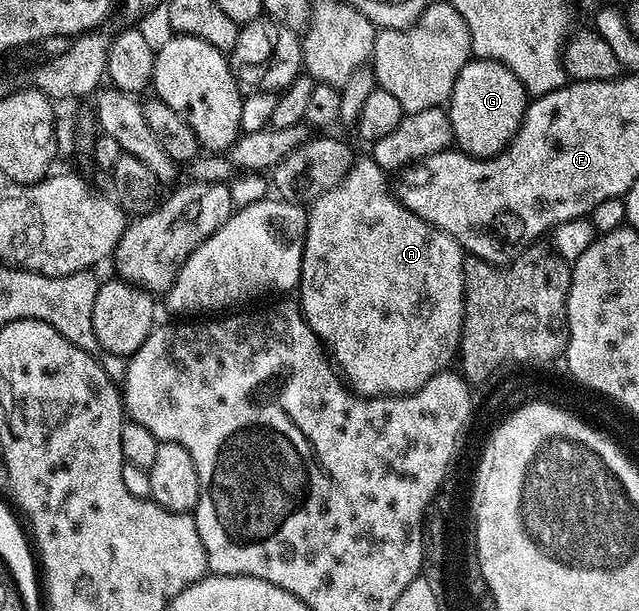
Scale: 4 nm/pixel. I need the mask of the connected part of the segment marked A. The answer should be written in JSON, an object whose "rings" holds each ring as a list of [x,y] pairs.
{"rings":[[[358,156],[358,157],[355,157],[355,159],[354,159],[354,163],[353,163],[353,164],[352,164],[352,168],[351,168],[351,169],[350,169],[350,171],[349,171],[349,172],[348,172],[348,176],[344,176],[344,180],[343,180],[343,181],[342,181],[342,183],[340,183],[340,184],[339,184],[339,185],[338,185],[338,186],[337,186],[337,187],[336,187],[336,188],[332,188],[332,189],[331,189],[331,190],[329,190],[329,191],[328,191],[328,192],[324,192],[324,196],[320,196],[320,197],[319,197],[319,198],[318,198],[318,199],[317,199],[317,200],[315,200],[315,202],[312,202],[312,203],[309,203],[309,206],[308,206],[308,213],[307,213],[307,216],[306,216],[306,239],[305,239],[305,240],[304,240],[304,252],[303,252],[303,253],[302,253],[302,281],[301,281],[301,282],[299,282],[299,283],[298,283],[298,285],[297,285],[297,287],[296,287],[296,298],[297,298],[297,301],[298,301],[298,302],[299,302],[299,303],[300,303],[300,305],[301,305],[301,308],[302,308],[302,314],[303,314],[303,315],[304,315],[304,316],[305,316],[305,317],[306,317],[306,323],[307,323],[307,324],[309,324],[309,325],[310,325],[310,327],[311,327],[311,328],[312,328],[312,332],[313,332],[313,333],[314,333],[314,335],[315,335],[315,336],[317,336],[317,338],[318,338],[318,340],[319,340],[319,343],[321,343],[321,345],[322,345],[322,346],[323,346],[323,347],[324,347],[324,349],[325,349],[325,351],[326,351],[326,353],[327,353],[327,355],[328,355],[328,357],[329,357],[329,359],[330,359],[330,361],[331,361],[331,363],[333,363],[333,365],[334,365],[334,366],[335,366],[335,367],[337,367],[337,369],[338,369],[338,370],[339,370],[339,371],[340,371],[340,374],[341,374],[341,377],[342,377],[342,378],[343,378],[343,379],[344,379],[344,382],[345,382],[345,385],[346,385],[346,386],[347,386],[347,387],[349,387],[349,389],[351,389],[351,390],[353,390],[353,391],[354,391],[354,393],[356,393],[356,394],[361,394],[361,395],[362,395],[362,397],[363,397],[363,398],[376,398],[376,397],[379,397],[379,396],[409,396],[409,395],[411,395],[411,394],[413,394],[413,393],[414,393],[414,391],[415,391],[415,390],[418,390],[418,389],[420,389],[420,388],[421,388],[421,386],[423,386],[423,385],[424,385],[424,383],[425,383],[425,382],[426,382],[426,381],[428,381],[428,379],[429,379],[429,378],[431,378],[431,377],[432,377],[432,376],[436,376],[436,375],[437,375],[437,374],[438,374],[438,373],[439,373],[439,372],[441,372],[441,370],[445,370],[445,369],[447,369],[447,367],[449,367],[449,366],[450,366],[450,365],[451,365],[451,364],[450,364],[450,363],[449,363],[449,362],[450,362],[450,361],[452,361],[452,360],[453,360],[453,358],[454,358],[454,361],[455,361],[455,358],[456,358],[456,355],[457,355],[457,354],[458,354],[458,353],[459,353],[459,350],[460,350],[460,347],[461,347],[461,345],[462,345],[462,321],[463,321],[463,320],[464,320],[464,300],[465,300],[465,299],[466,299],[466,281],[465,281],[465,280],[464,280],[464,268],[463,268],[463,267],[462,267],[462,264],[463,264],[463,261],[464,261],[464,251],[463,251],[463,249],[462,249],[462,245],[461,245],[461,244],[459,244],[459,242],[458,242],[458,241],[457,241],[457,240],[455,240],[455,239],[454,239],[454,238],[453,238],[453,237],[452,237],[452,236],[448,236],[448,235],[447,235],[447,234],[446,234],[446,233],[445,233],[445,232],[444,232],[444,231],[442,231],[442,230],[437,230],[437,229],[436,229],[436,228],[435,228],[435,226],[429,226],[429,224],[428,224],[428,223],[427,223],[427,222],[425,222],[425,220],[424,220],[424,219],[423,219],[423,218],[421,218],[421,217],[420,217],[420,216],[416,216],[416,215],[415,215],[415,214],[413,214],[413,213],[412,213],[412,212],[411,212],[411,211],[410,211],[410,210],[409,210],[409,209],[408,209],[408,208],[404,208],[404,204],[403,204],[403,203],[402,203],[402,201],[400,201],[400,200],[399,200],[399,199],[398,199],[398,197],[396,197],[396,196],[395,196],[395,195],[394,195],[394,192],[393,192],[393,189],[392,189],[392,186],[391,186],[391,183],[390,183],[390,182],[389,182],[389,181],[388,181],[388,182],[387,182],[387,183],[386,183],[386,178],[388,178],[388,174],[387,174],[387,171],[384,171],[384,170],[381,170],[381,169],[380,169],[380,168],[379,168],[379,167],[378,167],[378,165],[377,165],[377,164],[376,164],[376,160],[375,160],[375,159],[374,159],[374,158],[373,158],[373,156],[366,156],[366,158],[362,158],[362,156]]]}

